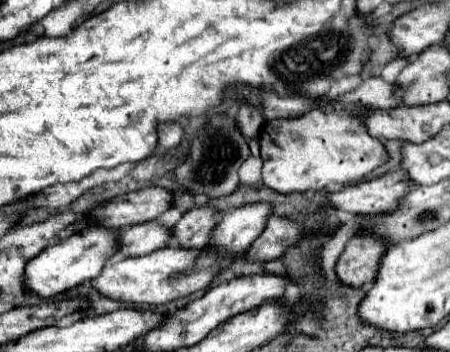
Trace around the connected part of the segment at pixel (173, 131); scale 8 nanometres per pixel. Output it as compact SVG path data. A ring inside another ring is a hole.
M162 124L160 126L160 148L174 148L184 140L184 130L180 124Z

